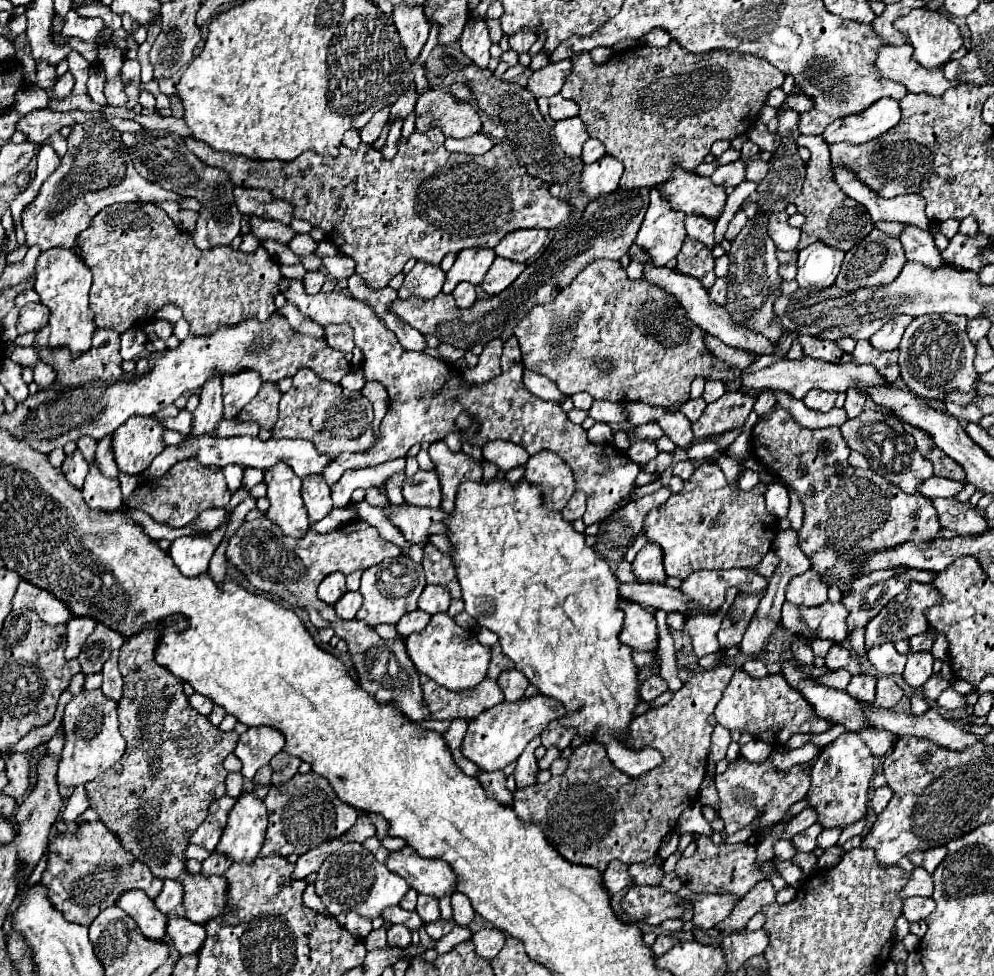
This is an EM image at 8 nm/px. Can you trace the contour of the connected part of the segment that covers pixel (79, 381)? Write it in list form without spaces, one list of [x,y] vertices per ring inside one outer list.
[[[96,328],[94,330],[94,338],[92,338],[92,346],[86,354],[80,354],[78,358],[70,358],[70,350],[50,350],[50,348],[40,348],[34,342],[34,332],[30,334],[22,334],[18,336],[14,342],[18,346],[32,346],[38,354],[38,358],[46,364],[50,364],[56,372],[56,384],[58,386],[96,386],[96,384],[114,384],[116,380],[124,378],[124,370],[122,370],[122,356],[120,356],[120,334],[114,334],[114,330],[106,330],[106,328]]]

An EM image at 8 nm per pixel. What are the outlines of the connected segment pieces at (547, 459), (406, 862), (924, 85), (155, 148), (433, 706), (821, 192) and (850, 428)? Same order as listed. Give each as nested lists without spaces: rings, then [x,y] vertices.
[[[538,452],[526,462],[524,480],[542,486],[542,504],[550,512],[560,512],[574,494],[574,476],[566,462],[554,452]]]
[[[410,846],[392,852],[386,860],[386,868],[402,876],[418,894],[440,900],[442,896],[456,892],[456,874],[450,864],[440,858],[422,858]]]
[[[882,46],[878,48],[878,58],[874,60],[874,68],[888,80],[900,82],[908,88],[908,92],[926,92],[926,94],[944,94],[948,88],[958,82],[948,82],[942,74],[942,68],[922,68],[914,60],[912,46]]]
[[[144,130],[142,134],[122,134],[122,142],[128,146],[128,152],[134,160],[134,166],[138,174],[148,178],[150,182],[158,182],[160,186],[168,186],[176,194],[190,194],[194,196],[202,208],[196,222],[196,230],[192,234],[194,244],[200,250],[210,250],[216,246],[228,246],[238,234],[240,234],[240,222],[242,214],[238,212],[232,196],[232,182],[228,180],[228,174],[220,168],[206,166],[200,162],[182,142],[180,136],[174,136],[166,130]]]
[[[420,676],[420,686],[424,704],[428,706],[434,720],[472,720],[482,714],[482,710],[490,710],[490,706],[498,706],[498,702],[504,700],[500,686],[496,684],[496,680],[490,678],[464,692],[450,692],[426,676]]]
[[[800,136],[796,140],[796,144],[798,147],[808,148],[812,154],[808,160],[808,168],[806,168],[806,184],[794,202],[798,212],[802,212],[806,216],[806,222],[802,224],[802,236],[798,242],[798,250],[820,240],[824,244],[830,244],[830,246],[846,252],[852,246],[856,246],[862,238],[866,238],[870,234],[870,230],[874,228],[874,224],[862,204],[854,202],[850,196],[846,196],[846,194],[842,194],[842,190],[838,190],[838,186],[834,182],[834,174],[830,174],[830,150],[828,150],[828,144],[824,142],[824,138],[822,136]]]
[[[864,410],[860,416],[846,420],[840,426],[840,432],[852,450],[868,458],[870,468],[874,472],[878,472],[882,478],[886,478],[890,484],[898,486],[906,494],[918,494],[918,486],[922,486],[926,478],[934,476],[932,462],[918,454],[914,438],[908,432],[904,432],[902,424],[896,418],[892,418],[886,410]]]

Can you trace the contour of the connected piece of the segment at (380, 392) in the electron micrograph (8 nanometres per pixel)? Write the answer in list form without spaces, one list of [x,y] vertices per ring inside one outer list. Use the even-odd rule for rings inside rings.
[[[366,382],[360,392],[370,398],[372,406],[374,406],[374,422],[380,424],[384,414],[388,412],[388,394],[386,394],[386,388],[380,382]]]

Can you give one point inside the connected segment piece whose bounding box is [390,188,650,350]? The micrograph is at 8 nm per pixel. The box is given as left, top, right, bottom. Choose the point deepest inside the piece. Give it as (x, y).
(606, 229)

